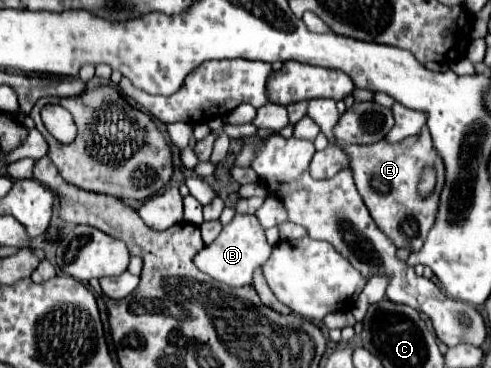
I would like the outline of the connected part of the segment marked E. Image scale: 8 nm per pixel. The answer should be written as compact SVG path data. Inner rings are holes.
M424 127L418 135L406 137L398 143L388 143L382 139L374 145L344 145L340 149L344 149L344 153L350 157L354 183L376 225L394 241L396 247L410 251L422 247L434 223L438 193L445 183L445 167L432 147L428 127ZM426 167L436 169L436 187L428 197L422 197L418 185Z

